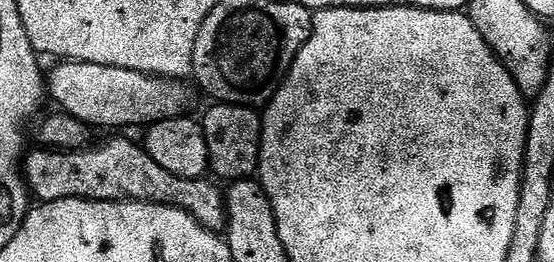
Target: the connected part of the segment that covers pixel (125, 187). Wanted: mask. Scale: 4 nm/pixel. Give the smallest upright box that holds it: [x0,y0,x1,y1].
[24,140,224,214]

